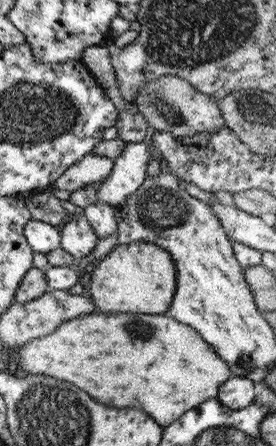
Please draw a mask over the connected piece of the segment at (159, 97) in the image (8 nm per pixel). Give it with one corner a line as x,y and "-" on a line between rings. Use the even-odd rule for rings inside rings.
159,76
147,84
131,105
132,109
142,114
146,126
154,130
171,132
171,136
193,136
199,132
217,132
225,126
217,102
205,94
196,92
183,78
177,76

